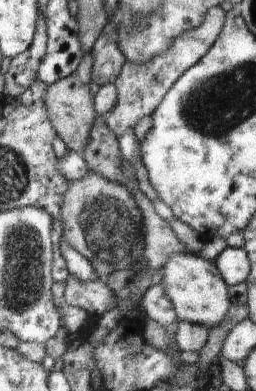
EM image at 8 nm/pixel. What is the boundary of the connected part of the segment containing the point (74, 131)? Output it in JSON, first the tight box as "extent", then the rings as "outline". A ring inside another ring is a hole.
{"extent":[43,52,95,153],"outline":[[[91,52],[82,57],[78,68],[74,70],[70,76],[61,78],[53,82],[44,93],[43,103],[57,136],[60,137],[68,150],[80,153],[83,151],[84,145],[87,143],[89,132],[94,122],[95,108],[92,94],[90,94],[91,68],[93,56]]]}

